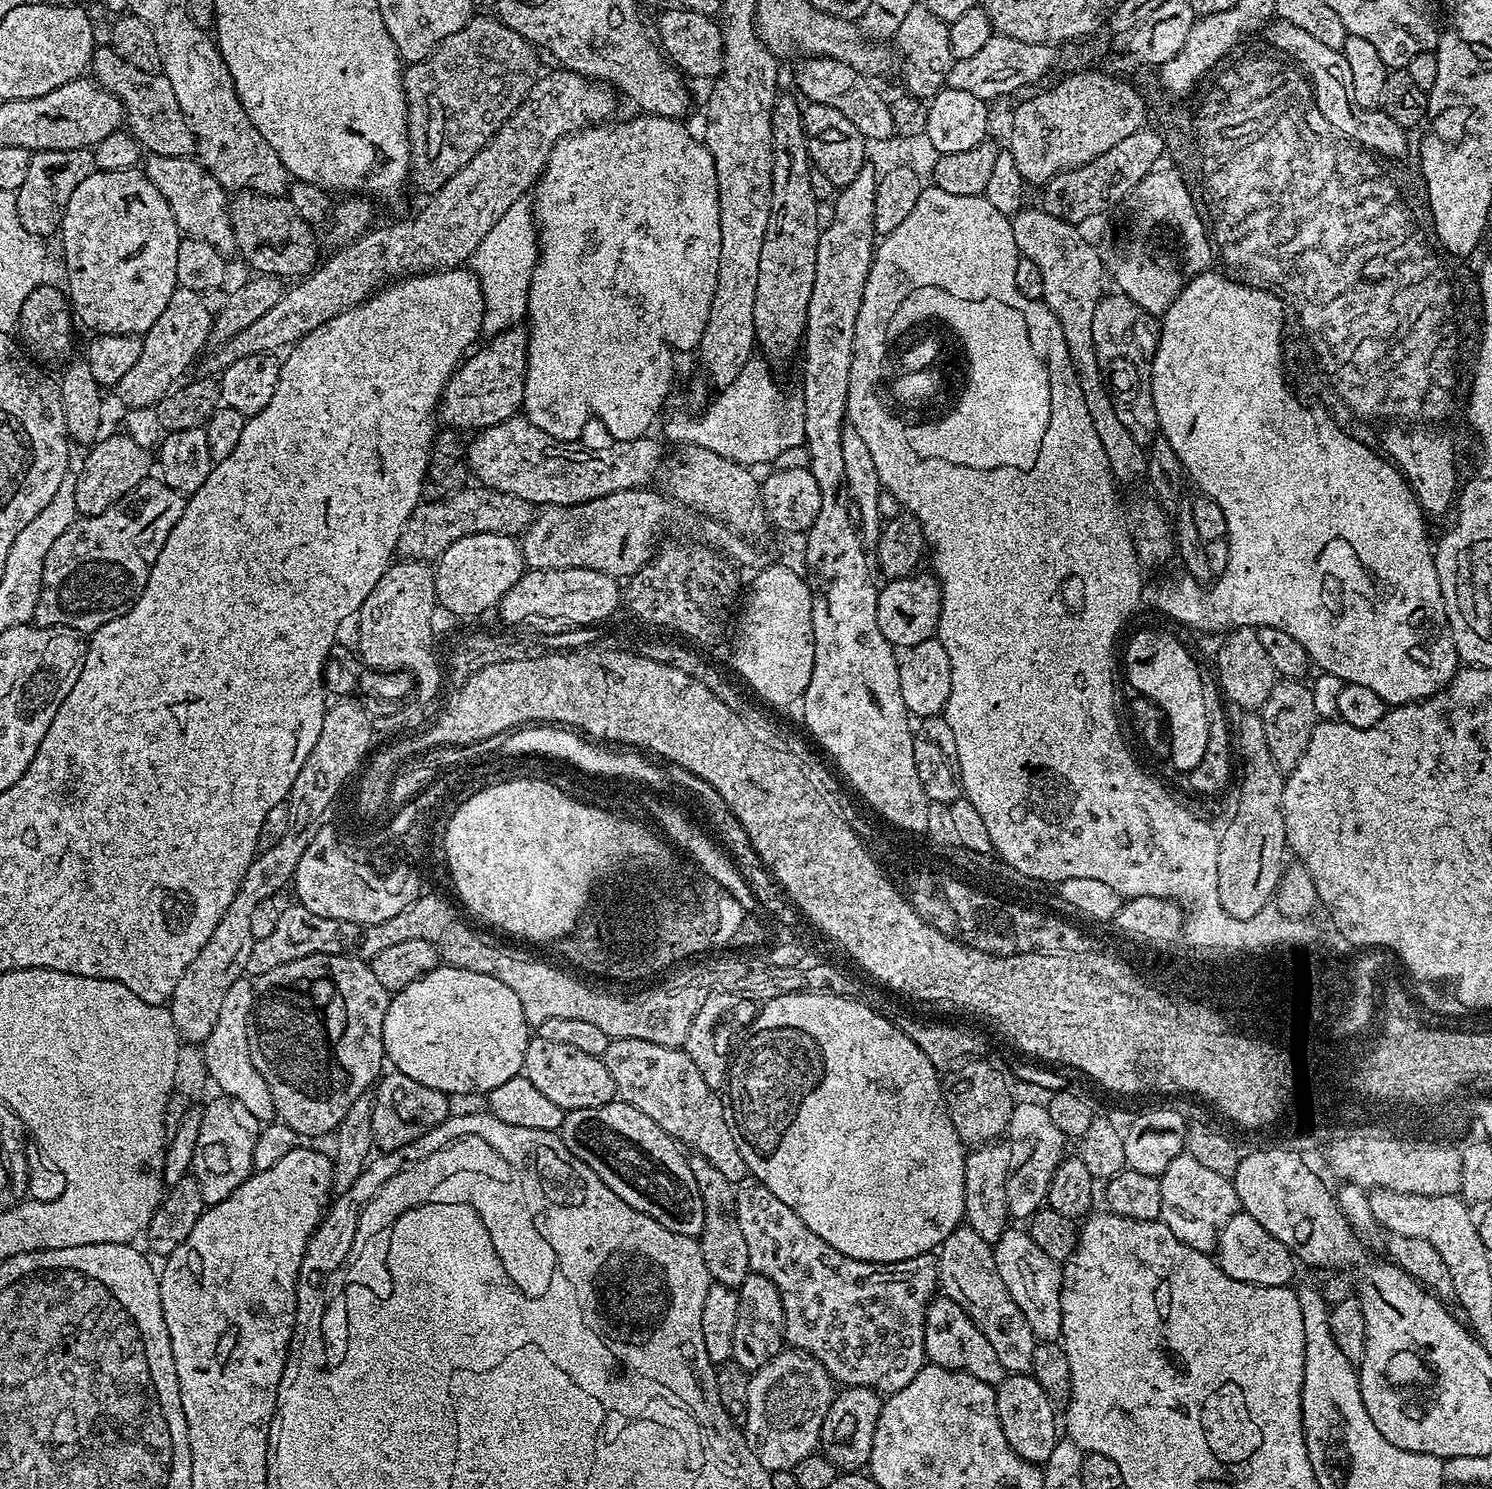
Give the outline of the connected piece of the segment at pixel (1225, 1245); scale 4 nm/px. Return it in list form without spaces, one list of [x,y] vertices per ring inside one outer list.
[[[1243,1210],[1236,1212],[1234,1218],[1230,1218],[1230,1222],[1226,1222],[1226,1226],[1220,1231],[1214,1259],[1227,1276],[1238,1282],[1250,1282],[1254,1286],[1291,1285],[1292,1275],[1298,1269],[1292,1251],[1278,1242],[1278,1238],[1274,1238],[1274,1234],[1266,1230],[1266,1226],[1260,1225]]]

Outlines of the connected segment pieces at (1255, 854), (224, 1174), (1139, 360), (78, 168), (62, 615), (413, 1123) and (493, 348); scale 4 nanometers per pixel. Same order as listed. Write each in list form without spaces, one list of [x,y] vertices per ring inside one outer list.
[[[1244,714],[1241,716],[1244,716],[1244,717],[1242,717],[1240,720],[1240,736],[1238,732],[1238,748],[1239,748],[1239,751],[1240,751],[1240,748],[1242,751],[1244,751],[1244,781],[1242,781],[1240,784],[1240,801],[1238,801],[1236,804],[1236,813],[1233,814],[1232,821],[1230,821],[1229,824],[1225,826],[1224,832],[1222,828],[1222,831],[1219,833],[1219,836],[1218,836],[1218,839],[1220,842],[1220,845],[1218,846],[1218,898],[1222,902],[1222,906],[1226,910],[1226,914],[1230,914],[1234,918],[1242,918],[1243,920],[1245,920],[1246,918],[1254,918],[1254,914],[1258,914],[1264,908],[1269,907],[1269,905],[1273,903],[1274,897],[1277,895],[1278,889],[1280,886],[1280,878],[1281,876],[1284,875],[1286,871],[1286,863],[1284,864],[1284,852],[1286,856],[1286,849],[1288,848],[1288,839],[1286,838],[1286,822],[1284,821],[1284,811],[1282,810],[1282,794],[1284,793],[1284,782],[1286,779],[1285,773],[1280,771],[1280,768],[1274,762],[1274,758],[1270,758],[1270,750],[1266,746],[1266,730],[1264,729],[1264,723],[1262,722],[1262,718],[1259,716],[1259,714]]]
[[[217,1095],[217,1100],[209,1102],[200,1112],[200,1125],[198,1126],[198,1142],[194,1146],[194,1158],[190,1169],[191,1175],[196,1177],[198,1188],[202,1190],[202,1198],[205,1205],[217,1204],[242,1182],[246,1182],[254,1169],[254,1142],[258,1142],[258,1134],[262,1127],[262,1121],[254,1118],[242,1102],[238,1102],[233,1096]]]
[[[1116,290],[1105,294],[1094,309],[1094,346],[1098,354],[1098,370],[1108,387],[1114,414],[1134,438],[1134,442],[1148,446],[1161,435],[1158,410],[1154,410],[1152,397],[1152,359],[1158,356],[1160,324],[1151,312],[1142,310],[1123,292]]]
[[[87,148],[78,150],[46,150],[32,153],[30,170],[16,193],[18,222],[30,234],[41,238],[55,237],[60,231],[60,223],[66,214],[70,194],[74,194],[78,182],[93,171],[92,153]]]
[[[149,478],[102,514],[75,520],[46,554],[42,590],[32,615],[36,627],[72,628],[91,634],[129,612],[146,590],[150,570],[170,530],[182,518],[185,503],[185,493],[166,486],[159,478]]]
[[[389,1071],[375,1085],[372,1096],[370,1126],[374,1126],[375,1147],[380,1152],[389,1152],[398,1150],[398,1146],[406,1146],[406,1142],[414,1142],[414,1138],[420,1138],[426,1130],[432,1130],[450,1115],[448,1104],[450,1097],[445,1092],[430,1090],[430,1086],[422,1086],[422,1082],[406,1078],[406,1074]]]
[[[527,327],[507,328],[497,336],[491,337],[488,343],[492,344],[486,345],[485,348],[477,347],[456,369],[456,373],[444,387],[444,392],[440,396],[438,416],[443,423],[444,420],[448,423],[445,425],[449,429],[489,428],[506,422],[523,409],[524,383],[528,365]]]

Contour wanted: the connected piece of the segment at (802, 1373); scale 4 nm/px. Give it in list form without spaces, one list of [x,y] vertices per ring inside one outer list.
[[[782,1350],[766,1366],[748,1378],[748,1409],[742,1417],[742,1431],[754,1458],[768,1472],[790,1472],[802,1458],[813,1455],[820,1446],[822,1422],[837,1389],[826,1366],[808,1352]]]

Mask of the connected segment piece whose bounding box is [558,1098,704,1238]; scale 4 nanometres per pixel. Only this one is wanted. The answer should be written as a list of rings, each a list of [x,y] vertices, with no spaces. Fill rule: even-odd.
[[[617,1098],[606,1106],[567,1113],[558,1131],[570,1154],[586,1162],[634,1210],[656,1219],[674,1234],[697,1238],[702,1234],[702,1194],[690,1174],[688,1156],[680,1153],[681,1145],[654,1118],[646,1118],[642,1110]]]

